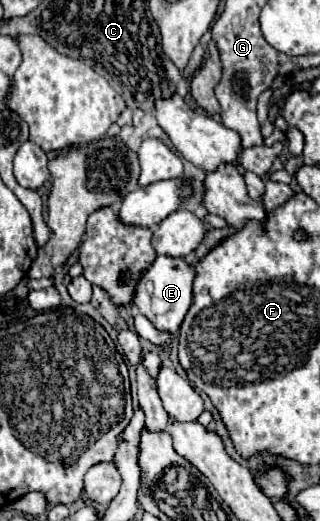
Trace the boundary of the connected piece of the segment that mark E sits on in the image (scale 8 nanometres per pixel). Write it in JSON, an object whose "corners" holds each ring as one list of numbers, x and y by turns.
{"corners":[[160,255,154,259,154,263,142,273,132,307,136,307,142,315,148,317,148,321,162,333,170,333,172,337,178,335,180,323,184,321,184,315,188,313,188,307,192,305,192,281,194,271,192,265,188,265,184,259,174,259]]}

